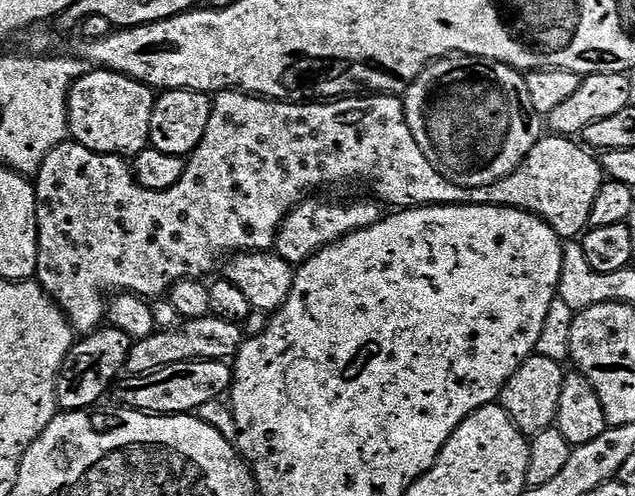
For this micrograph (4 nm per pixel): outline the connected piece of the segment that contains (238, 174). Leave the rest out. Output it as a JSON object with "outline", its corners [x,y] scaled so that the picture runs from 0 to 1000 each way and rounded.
{"outline":[[[348,183],[339,190],[334,230],[331,232],[331,248],[324,256],[324,272],[320,280],[315,282],[309,302],[306,302],[304,308],[299,310],[299,315],[294,319],[291,349],[282,361],[280,369],[274,371],[271,377],[268,377],[266,383],[261,385],[225,381],[225,377],[219,373],[219,369],[214,365],[214,359],[209,355],[209,343],[205,339],[203,327],[197,323],[197,319],[181,317],[172,308],[150,308],[135,296],[129,296],[121,288],[121,284],[102,280],[94,292],[87,292],[87,296],[79,304],[79,313],[72,313],[72,321],[66,329],[66,337],[54,353],[54,371],[57,377],[57,431],[60,433],[60,538],[57,540],[55,565],[60,569],[60,573],[63,573],[65,579],[69,581],[71,587],[76,589],[77,599],[80,599],[82,605],[87,607],[96,623],[99,623],[101,633],[107,637],[107,649],[113,655],[115,665],[118,665],[121,673],[137,675],[140,671],[148,671],[153,663],[159,661],[159,657],[162,657],[167,647],[167,601],[172,597],[170,583],[176,583],[175,589],[178,593],[208,591],[216,599],[228,603],[257,601],[260,595],[265,595],[269,583],[290,560],[326,560],[326,550],[334,550],[339,546],[340,532],[343,532],[343,542],[343,536],[348,532],[346,516],[350,516],[351,510],[359,510],[357,514],[370,514],[375,510],[406,510],[411,506],[427,504],[435,492],[435,468],[441,462],[441,452],[446,450],[447,440],[452,438],[454,431],[458,429],[460,423],[465,421],[474,405],[480,403],[482,393],[490,391],[485,389],[490,385],[490,381],[517,381],[521,377],[521,373],[542,373],[546,369],[546,365],[592,365],[594,393],[591,391],[591,395],[597,399],[597,403],[603,407],[606,415],[609,415],[608,411],[617,413],[611,417],[660,417],[665,413],[795,413],[805,421],[827,421],[828,427],[838,429],[844,438],[850,438],[863,452],[865,458],[868,458],[871,466],[874,466],[879,476],[883,478],[883,482],[912,480],[915,472],[918,472],[921,464],[928,460],[926,444],[929,442],[929,425],[935,417],[935,401],[942,401],[942,385],[946,381],[946,377],[951,375],[954,351],[948,339],[946,327],[940,323],[940,319],[937,325],[937,321],[932,319],[937,315],[934,315],[934,310],[928,306],[928,302],[921,298],[918,290],[909,288],[906,282],[902,282],[902,278],[898,276],[885,276],[880,272],[852,274],[849,288],[844,290],[843,296],[835,304],[831,319],[828,319],[828,323],[825,323],[824,329],[819,331],[808,349],[797,353],[797,361],[784,361],[784,369],[767,373],[767,377],[762,381],[735,381],[726,373],[709,369],[709,361],[702,361],[702,353],[696,353],[690,343],[687,343],[687,339],[680,335],[677,321],[674,319],[674,308],[669,306],[668,294],[663,290],[660,274],[657,274],[657,270],[652,266],[650,254],[649,260],[646,254],[643,254],[643,228],[639,222],[636,222],[636,212],[633,206],[630,206],[630,202],[631,198],[628,194],[614,188],[602,188],[597,192],[550,192],[546,196],[531,196],[528,204],[461,208],[457,204],[431,204],[427,200],[417,200],[394,188],[386,188],[383,183]]]}

